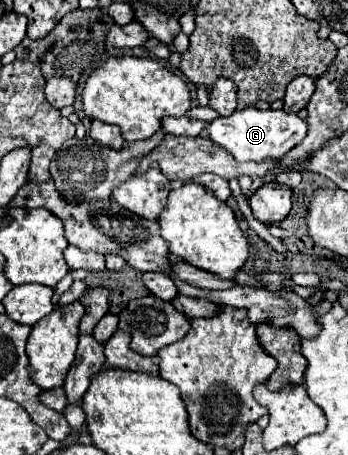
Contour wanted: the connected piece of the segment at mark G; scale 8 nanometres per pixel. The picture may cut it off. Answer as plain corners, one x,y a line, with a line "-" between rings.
245,107
235,109
229,117
213,119
211,123
207,123
205,133
209,133
209,139
221,145
237,161
261,161
267,157
279,159
303,141
303,137
307,135
307,121
301,119
297,113
285,113
283,109
263,111
257,107

